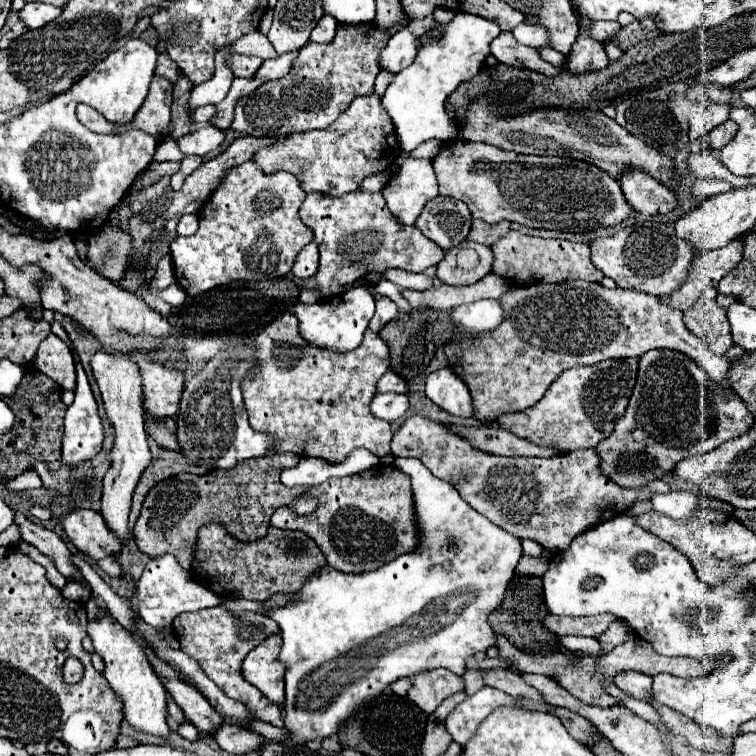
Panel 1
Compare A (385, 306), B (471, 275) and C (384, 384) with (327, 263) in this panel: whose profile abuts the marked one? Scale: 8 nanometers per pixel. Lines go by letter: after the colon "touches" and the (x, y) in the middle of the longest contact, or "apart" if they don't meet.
A: apart
B: touches (439, 261)
C: apart

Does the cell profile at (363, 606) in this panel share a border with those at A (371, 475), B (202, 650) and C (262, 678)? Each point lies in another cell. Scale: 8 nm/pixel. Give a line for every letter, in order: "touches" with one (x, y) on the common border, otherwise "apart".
A: touches (396, 556)
B: touches (275, 622)
C: touches (284, 669)

